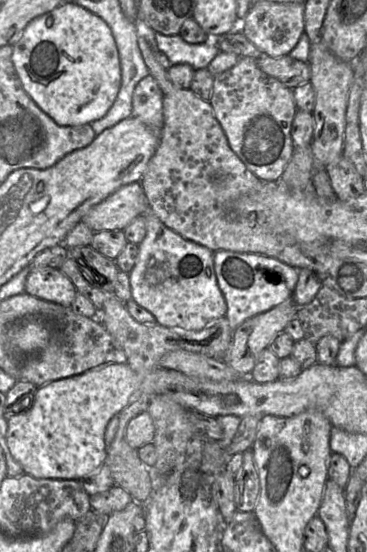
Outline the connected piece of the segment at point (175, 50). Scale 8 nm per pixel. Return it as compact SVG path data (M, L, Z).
M156 32L157 48L164 53L172 66L189 64L195 71L205 69L219 54L216 40L207 40L205 43L189 44L178 35L163 35Z

